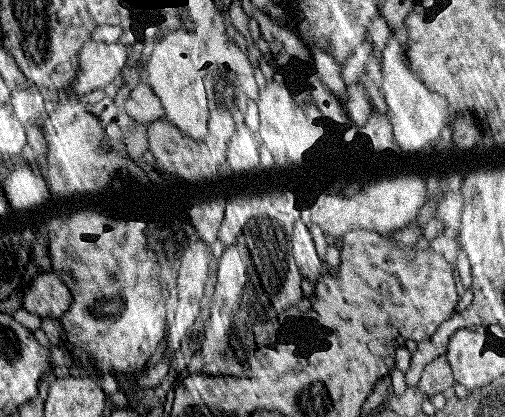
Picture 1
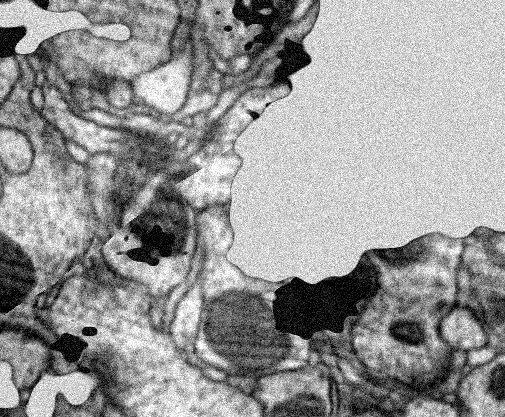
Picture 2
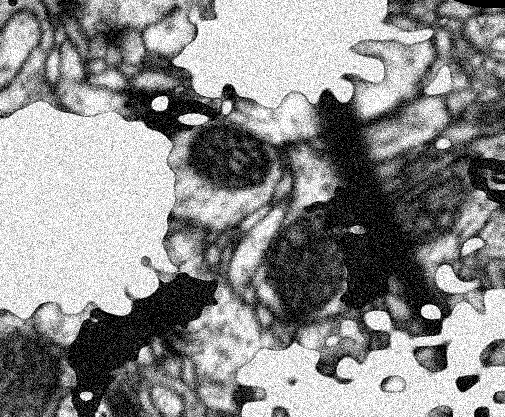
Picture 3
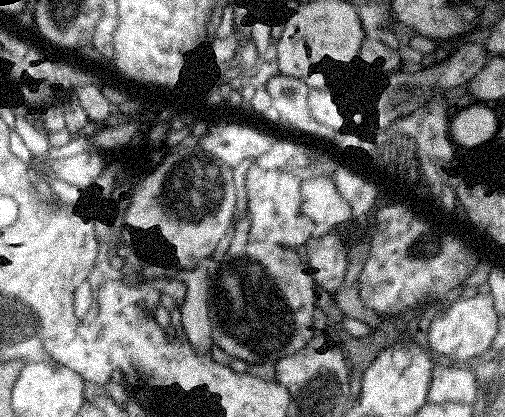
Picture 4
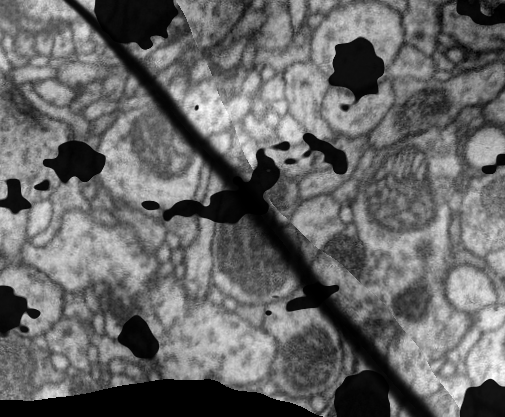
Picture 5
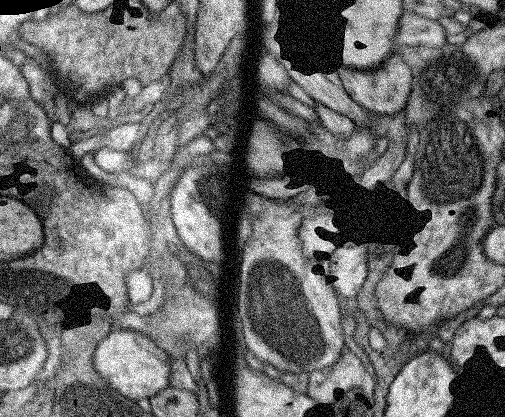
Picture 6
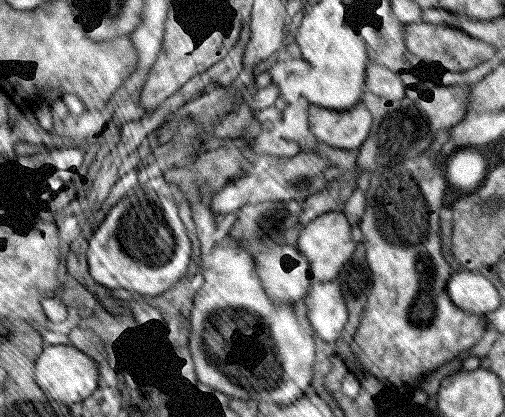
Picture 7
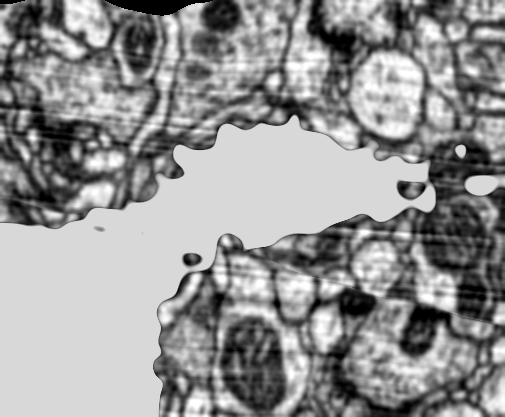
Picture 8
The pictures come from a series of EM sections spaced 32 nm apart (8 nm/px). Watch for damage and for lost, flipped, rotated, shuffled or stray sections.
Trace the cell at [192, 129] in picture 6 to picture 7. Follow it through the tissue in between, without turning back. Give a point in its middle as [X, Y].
[131, 162]

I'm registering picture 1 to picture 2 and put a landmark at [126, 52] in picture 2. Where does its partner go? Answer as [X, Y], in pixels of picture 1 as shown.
[463, 73]

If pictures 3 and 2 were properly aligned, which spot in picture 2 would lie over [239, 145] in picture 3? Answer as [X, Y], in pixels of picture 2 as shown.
[168, 210]

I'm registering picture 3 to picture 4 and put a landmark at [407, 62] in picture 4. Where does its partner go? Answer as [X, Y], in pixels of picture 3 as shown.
[485, 86]

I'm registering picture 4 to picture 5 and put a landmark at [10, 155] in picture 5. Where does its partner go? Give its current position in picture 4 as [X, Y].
[37, 248]

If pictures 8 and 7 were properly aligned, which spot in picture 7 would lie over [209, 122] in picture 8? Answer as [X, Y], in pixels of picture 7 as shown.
[187, 89]

